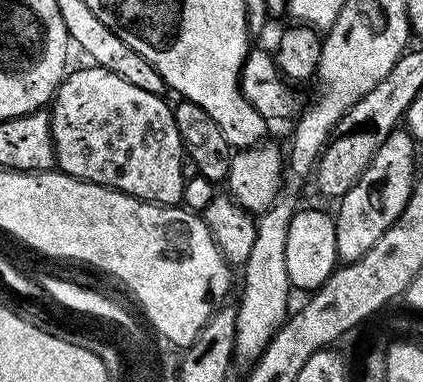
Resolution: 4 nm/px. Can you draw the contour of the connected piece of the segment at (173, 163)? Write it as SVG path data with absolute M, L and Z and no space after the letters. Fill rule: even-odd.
M94 64L88 68L66 72L53 94L49 126L53 132L56 168L68 177L106 185L108 189L117 189L129 197L138 197L140 201L176 206L183 195L185 181L181 177L183 150L179 127L175 127L173 105L165 102L166 98L160 93L143 91L127 83L127 79L115 75L115 71L107 71Z

